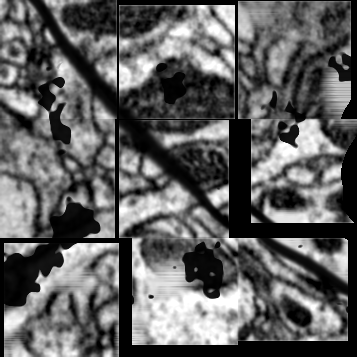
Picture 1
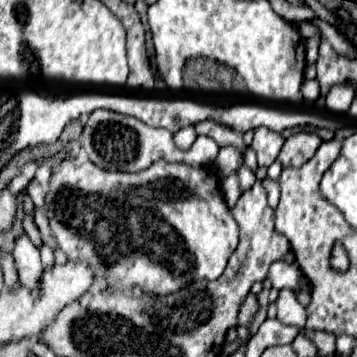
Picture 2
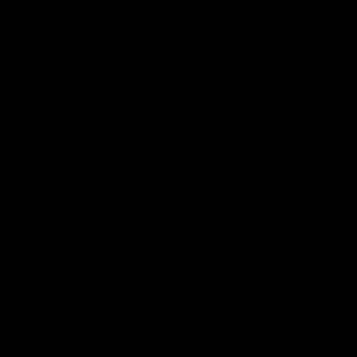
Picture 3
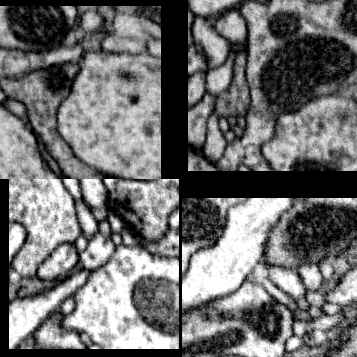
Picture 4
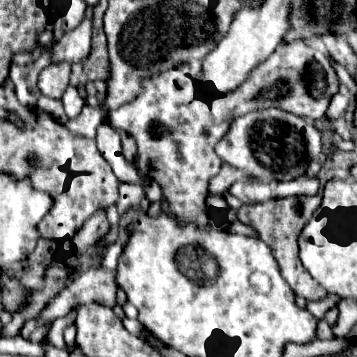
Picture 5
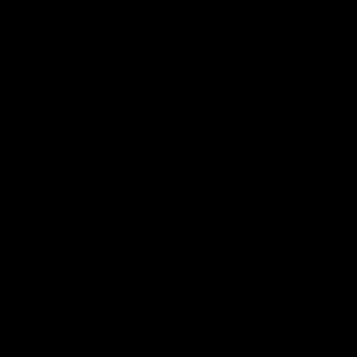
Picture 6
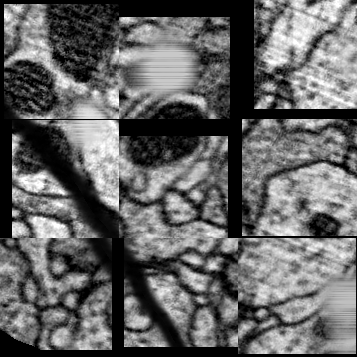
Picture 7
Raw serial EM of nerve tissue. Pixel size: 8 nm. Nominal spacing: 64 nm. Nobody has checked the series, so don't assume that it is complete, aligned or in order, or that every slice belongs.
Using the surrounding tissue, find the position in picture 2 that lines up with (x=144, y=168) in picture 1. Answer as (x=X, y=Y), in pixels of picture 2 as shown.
(x=210, y=153)

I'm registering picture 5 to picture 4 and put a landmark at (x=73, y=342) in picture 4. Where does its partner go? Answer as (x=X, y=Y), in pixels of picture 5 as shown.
(x=107, y=302)

